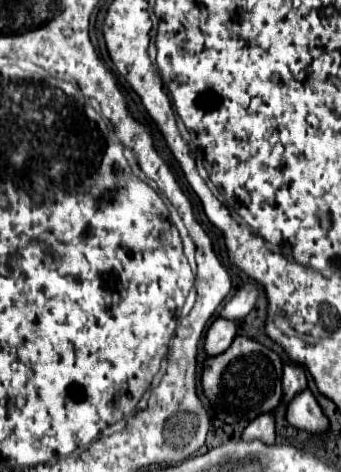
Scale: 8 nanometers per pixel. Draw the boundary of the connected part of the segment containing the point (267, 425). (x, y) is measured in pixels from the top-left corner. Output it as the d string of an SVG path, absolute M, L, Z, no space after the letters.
M263 414L259 418L255 418L253 422L249 422L249 426L241 432L241 440L251 442L251 440L259 440L263 444L273 444L275 442L275 424L273 424L273 416L271 414Z

